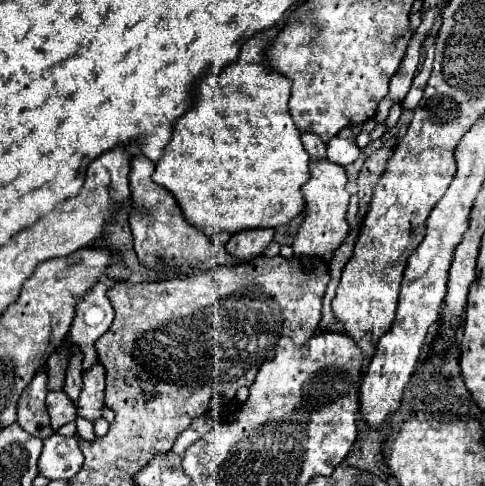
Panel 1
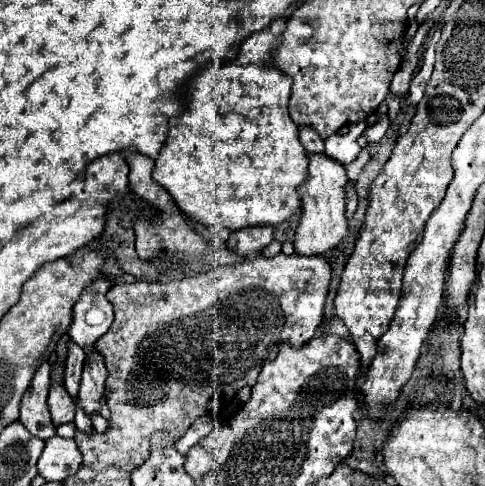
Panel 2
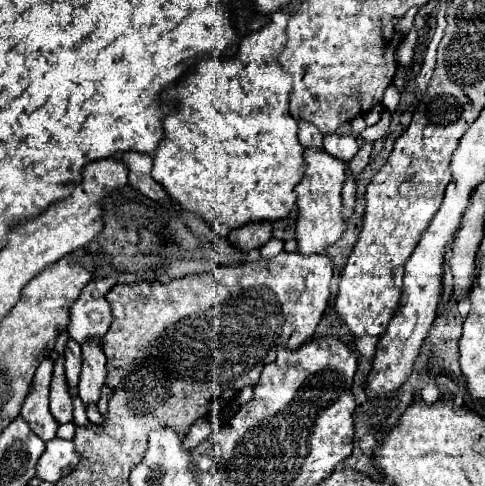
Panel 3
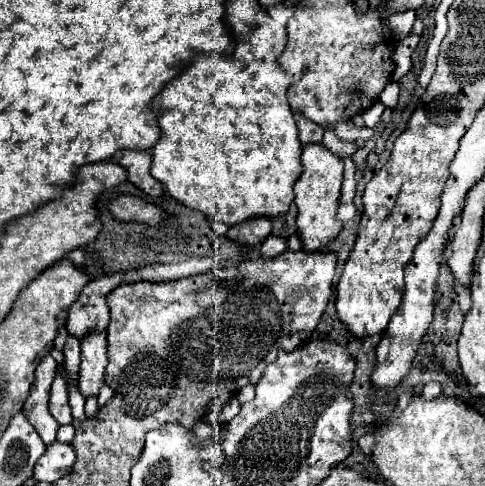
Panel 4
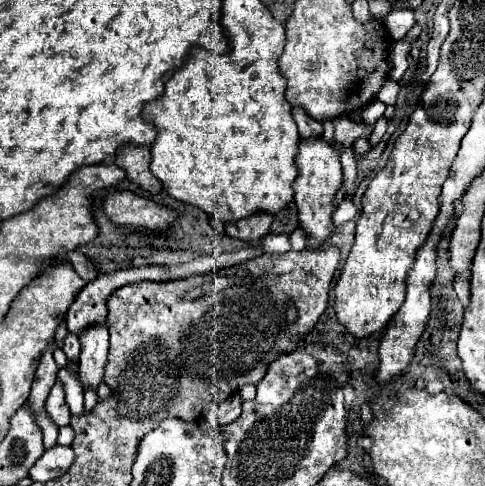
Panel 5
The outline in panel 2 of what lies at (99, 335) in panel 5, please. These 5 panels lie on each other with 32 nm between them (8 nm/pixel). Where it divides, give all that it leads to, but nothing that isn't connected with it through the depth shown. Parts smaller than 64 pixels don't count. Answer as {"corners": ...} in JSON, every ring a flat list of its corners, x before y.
{"corners":[[94,350,92,360,88,362,88,366,84,366,78,394,78,406,84,410,86,416,100,412,100,402,104,398,104,380,106,380,106,366,102,356]]}

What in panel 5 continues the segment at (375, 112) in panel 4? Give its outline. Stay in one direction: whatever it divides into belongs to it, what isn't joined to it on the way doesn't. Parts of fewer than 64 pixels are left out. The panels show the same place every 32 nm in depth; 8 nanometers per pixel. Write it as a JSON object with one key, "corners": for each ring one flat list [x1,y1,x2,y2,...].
{"corners":[[374,100,366,108,362,110,361,116,363,121,368,126,373,126,375,122,383,116,386,109,386,105,379,100]]}

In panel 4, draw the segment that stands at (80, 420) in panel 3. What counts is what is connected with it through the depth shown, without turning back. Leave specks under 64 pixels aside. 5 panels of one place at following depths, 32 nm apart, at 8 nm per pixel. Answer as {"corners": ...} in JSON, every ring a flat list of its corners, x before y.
{"corners":[[68,382,68,394,70,394,70,406,72,406,72,416,74,416,74,420,86,420,84,400,82,400,82,394,78,392,76,384,72,386,72,384]]}

